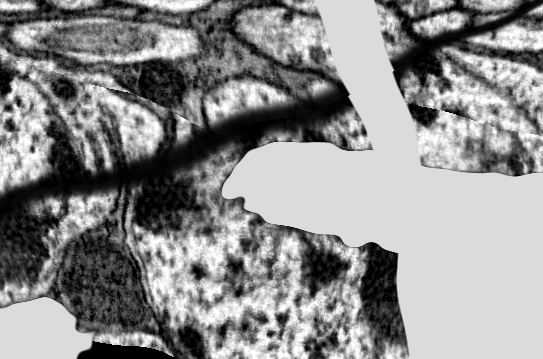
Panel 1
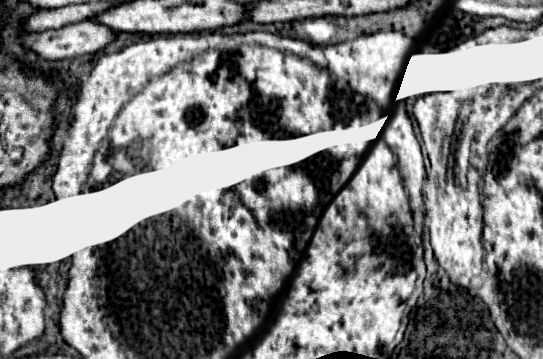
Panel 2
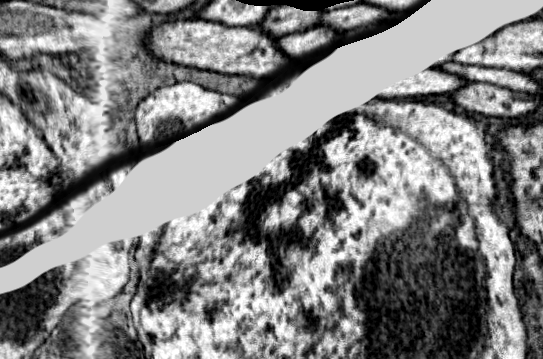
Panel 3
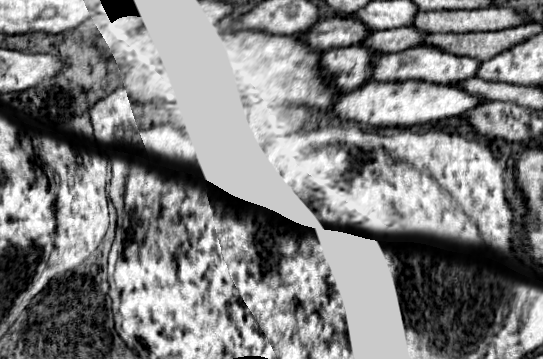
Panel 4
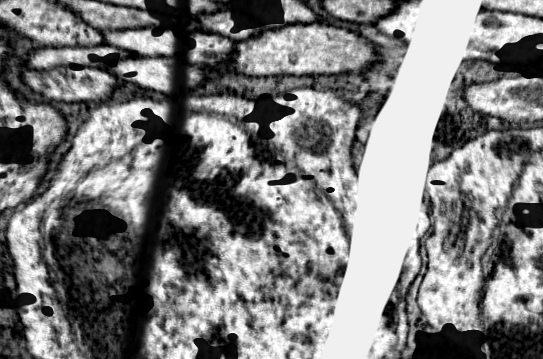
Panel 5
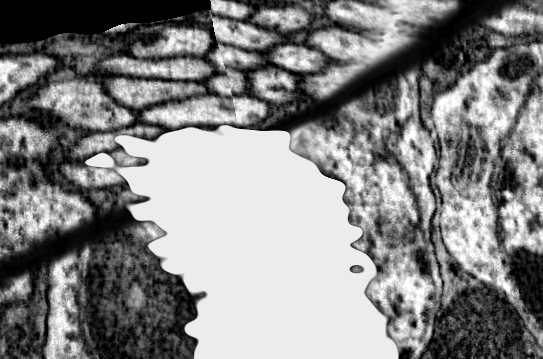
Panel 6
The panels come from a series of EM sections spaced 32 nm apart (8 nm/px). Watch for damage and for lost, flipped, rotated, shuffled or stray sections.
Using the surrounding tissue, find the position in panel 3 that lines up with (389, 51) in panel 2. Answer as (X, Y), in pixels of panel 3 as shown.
(186, 98)

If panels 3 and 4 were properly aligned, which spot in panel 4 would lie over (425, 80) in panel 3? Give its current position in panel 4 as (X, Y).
(450, 99)

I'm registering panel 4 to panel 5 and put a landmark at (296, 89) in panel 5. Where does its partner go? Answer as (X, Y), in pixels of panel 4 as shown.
(170, 127)

